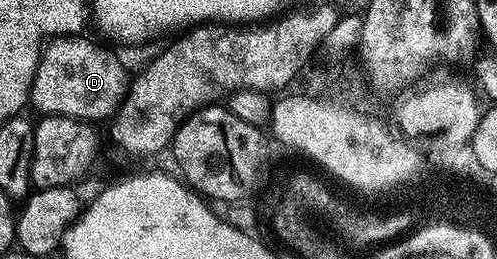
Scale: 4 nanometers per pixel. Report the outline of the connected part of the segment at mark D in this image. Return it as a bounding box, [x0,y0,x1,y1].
[29,36,131,120]

